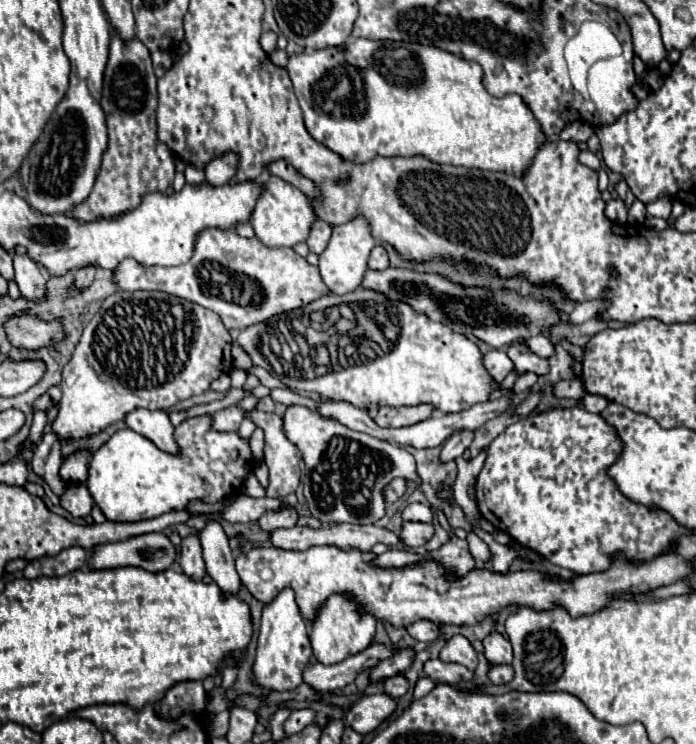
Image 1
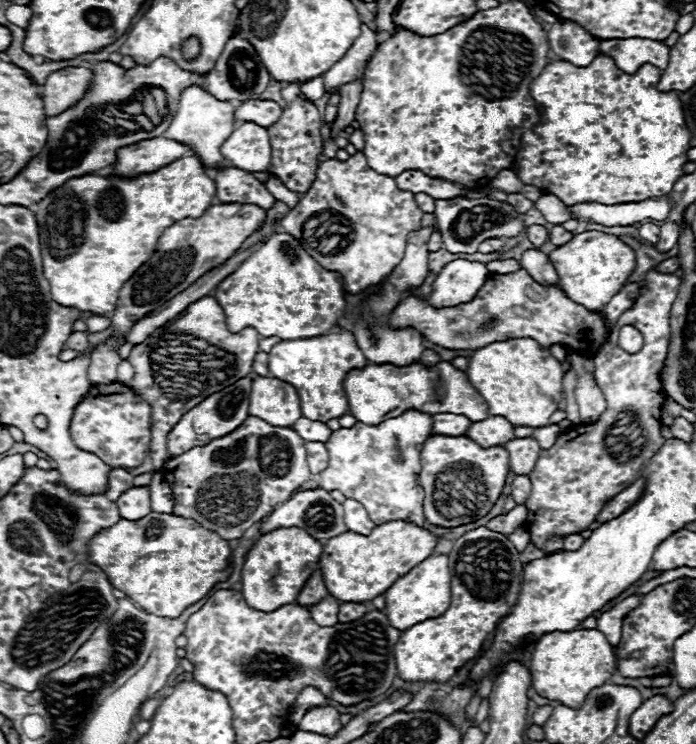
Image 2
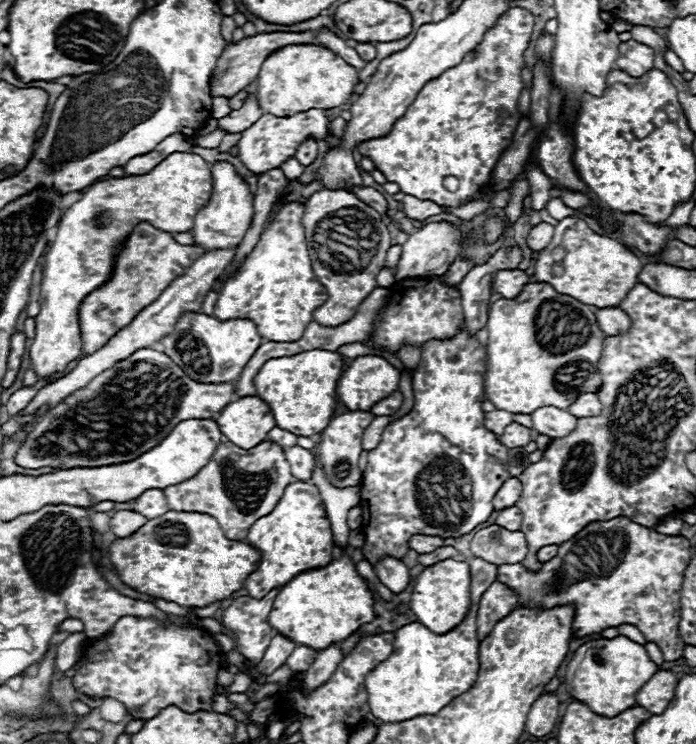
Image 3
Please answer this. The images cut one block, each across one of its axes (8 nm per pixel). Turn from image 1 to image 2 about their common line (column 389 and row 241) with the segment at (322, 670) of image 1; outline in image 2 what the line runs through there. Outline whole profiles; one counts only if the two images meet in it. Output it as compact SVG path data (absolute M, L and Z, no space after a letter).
M652 222L642 224L642 226L638 228L638 232L640 232L640 238L646 240L646 242L650 242L650 244L656 244L656 240L658 240L658 236L660 236L660 228L658 228L656 224L652 224Z

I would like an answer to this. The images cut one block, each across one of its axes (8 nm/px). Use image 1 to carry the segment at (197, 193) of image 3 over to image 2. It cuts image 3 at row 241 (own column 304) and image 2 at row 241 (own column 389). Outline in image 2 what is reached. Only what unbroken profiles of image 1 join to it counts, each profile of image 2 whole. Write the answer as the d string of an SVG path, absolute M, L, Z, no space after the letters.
M196 156L178 158L156 172L142 174L132 180L86 174L52 190L44 200L30 208L40 228L42 272L50 284L52 300L66 308L108 316L116 308L120 288L152 256L162 232L178 220L200 218L212 206L214 196L216 184L208 178L202 162Z

